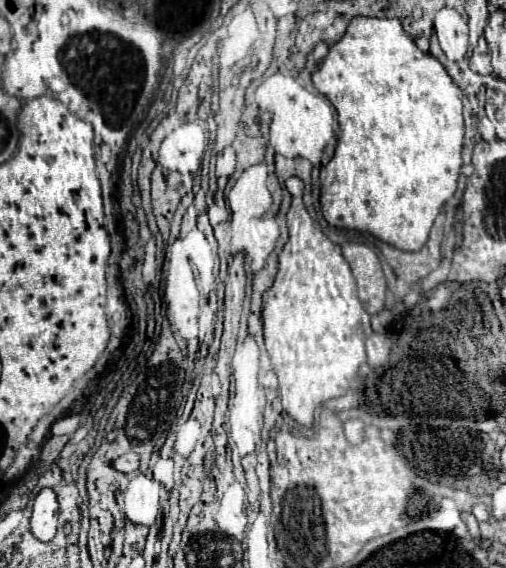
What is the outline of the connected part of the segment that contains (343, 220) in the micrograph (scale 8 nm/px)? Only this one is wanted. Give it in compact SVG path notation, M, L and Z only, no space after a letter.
M355 17L345 35L329 49L327 57L321 61L321 65L313 71L313 85L317 91L321 91L337 109L339 117L339 133L337 133L337 149L333 159L321 169L321 213L325 221L339 229L357 229L375 235L377 239L401 249L401 251L419 251L425 245L425 239L429 237L429 231L433 227L435 217L439 215L441 207L447 199L453 197L457 189L457 179L461 171L461 145L463 145L463 93L461 89L451 81L445 67L429 53L423 53L415 41L403 31L403 25L399 19L377 19L377 17Z

